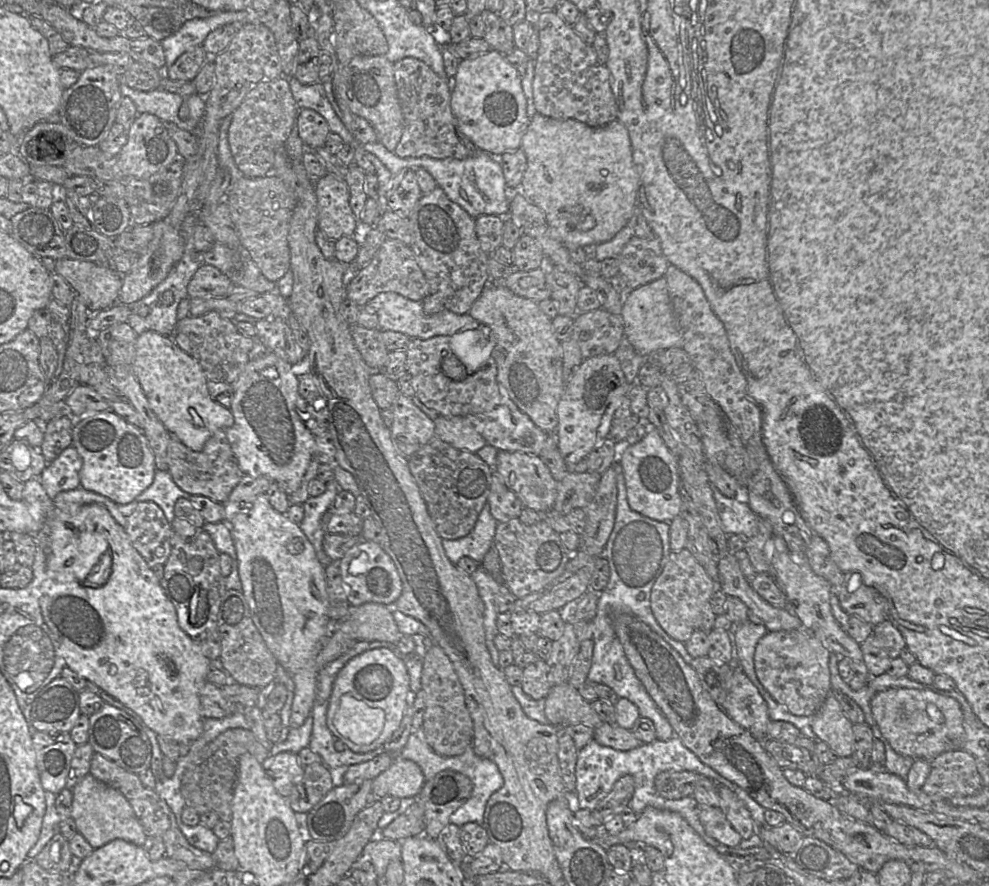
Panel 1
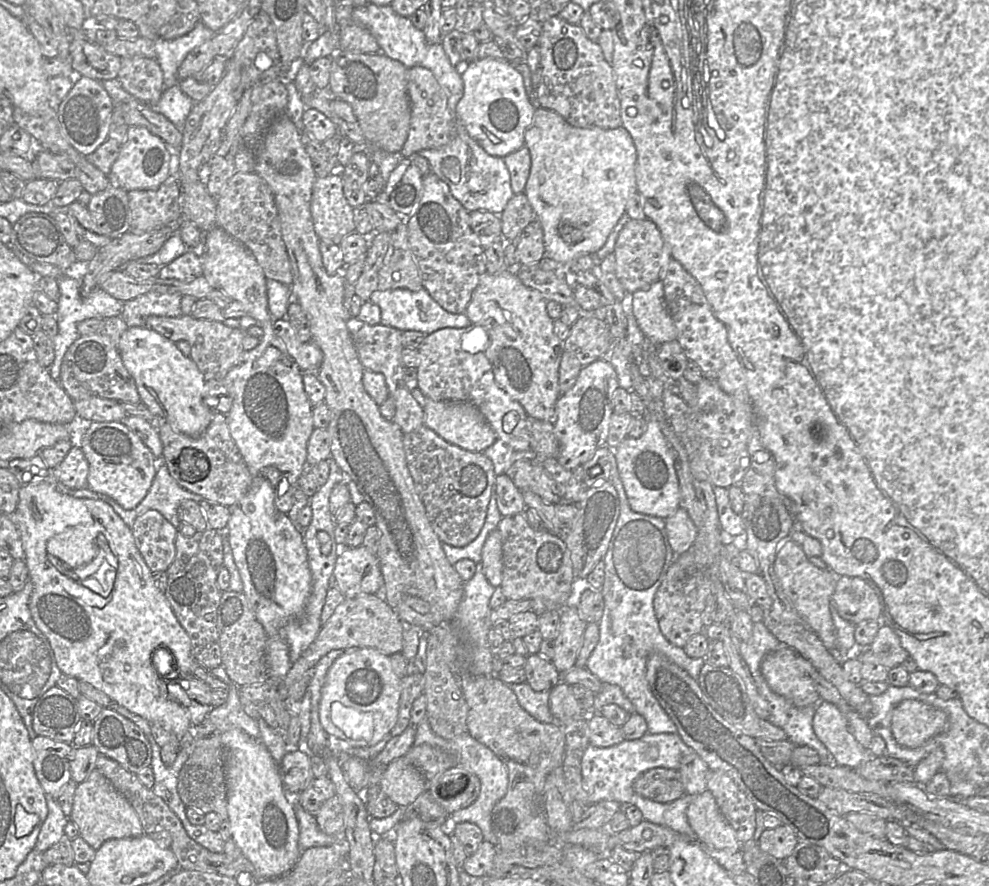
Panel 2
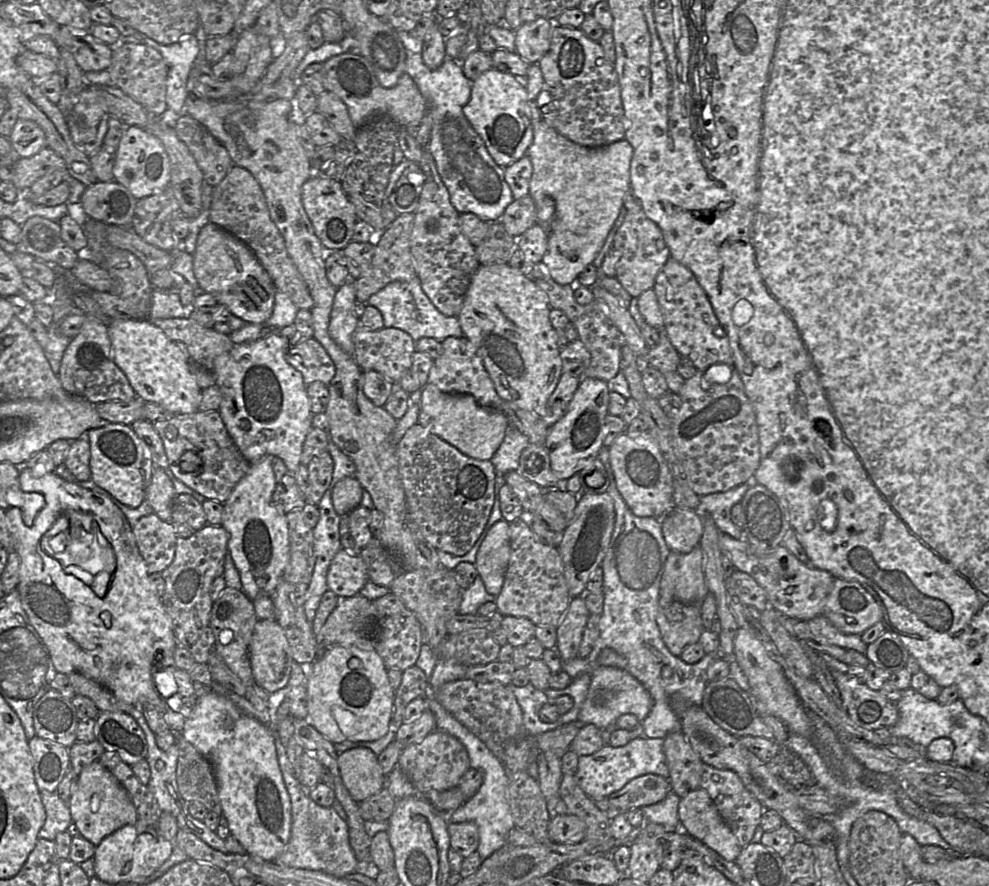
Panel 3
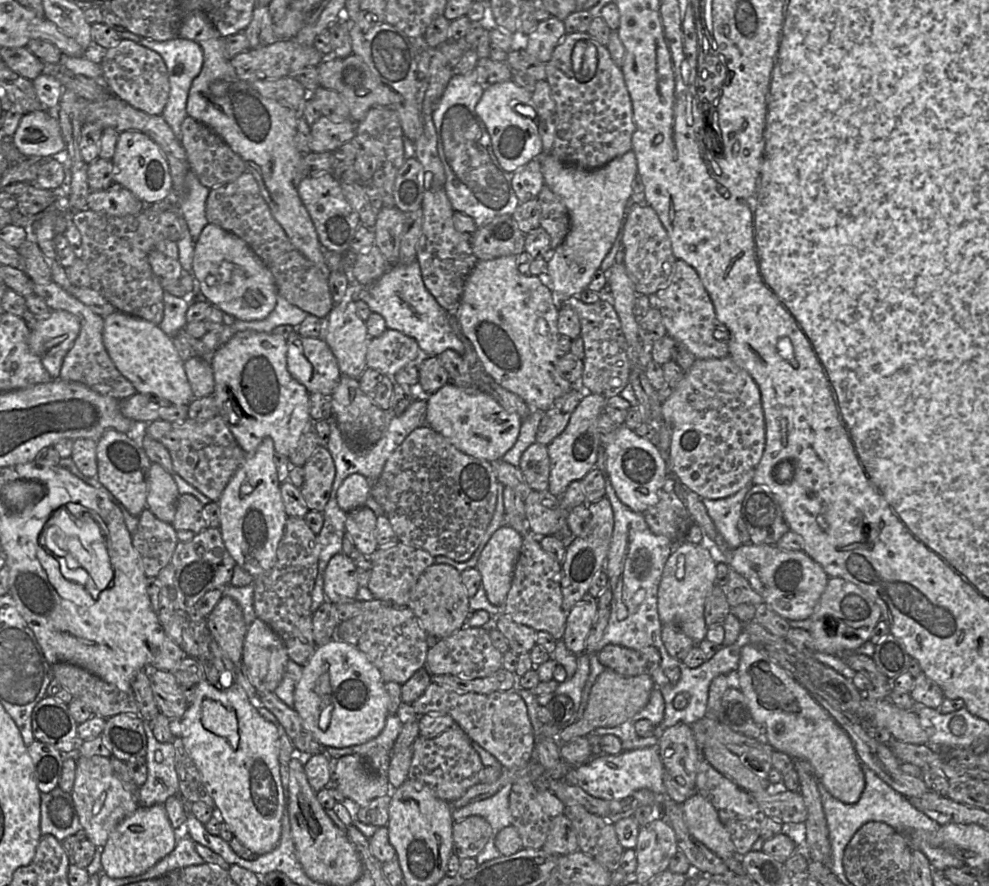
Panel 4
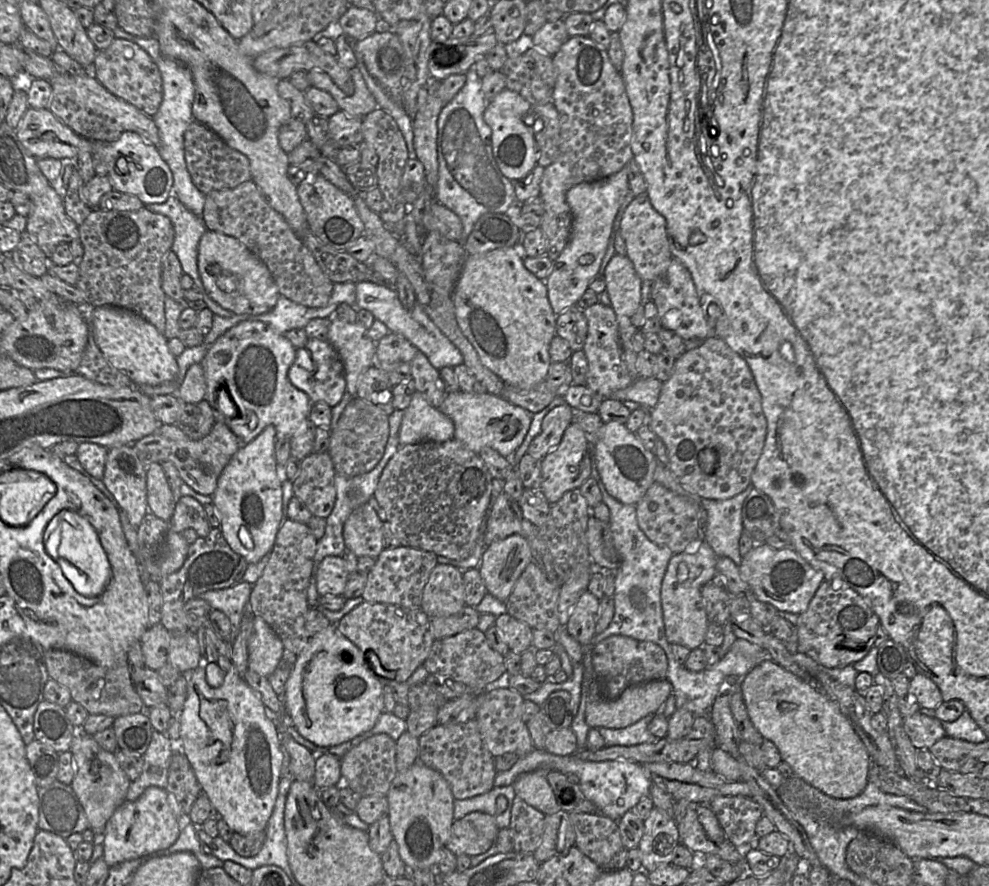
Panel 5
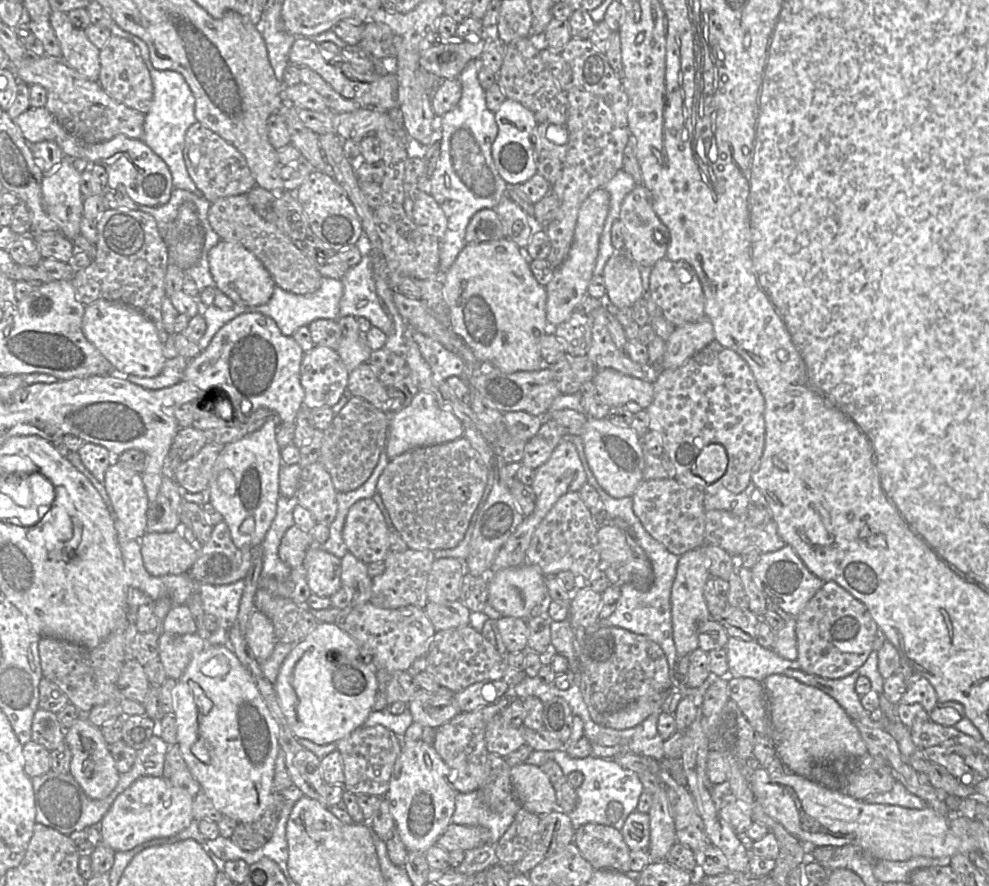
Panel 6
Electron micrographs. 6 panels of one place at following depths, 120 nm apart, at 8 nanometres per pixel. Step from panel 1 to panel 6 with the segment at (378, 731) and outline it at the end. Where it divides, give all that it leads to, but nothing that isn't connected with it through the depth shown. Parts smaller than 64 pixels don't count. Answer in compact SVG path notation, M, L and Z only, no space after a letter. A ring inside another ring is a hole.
M319 622L302 641L294 644L274 683L280 707L293 734L325 745L338 742L363 726L373 711L378 693L375 672L340 624Z

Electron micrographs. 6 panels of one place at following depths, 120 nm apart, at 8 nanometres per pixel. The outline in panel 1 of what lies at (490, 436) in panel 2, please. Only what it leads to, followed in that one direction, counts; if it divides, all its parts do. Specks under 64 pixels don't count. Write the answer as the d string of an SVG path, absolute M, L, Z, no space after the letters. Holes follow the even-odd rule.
M439 415L434 419L435 436L451 446L476 453L487 444L486 440L464 417L445 417Z

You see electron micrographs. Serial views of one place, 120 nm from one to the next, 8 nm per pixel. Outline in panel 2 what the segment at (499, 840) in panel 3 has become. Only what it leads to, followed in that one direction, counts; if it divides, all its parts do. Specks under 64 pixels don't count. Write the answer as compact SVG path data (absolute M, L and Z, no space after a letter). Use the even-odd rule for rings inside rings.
M426 715L415 726L415 729L414 746L429 744L443 749L457 758L459 767L473 772L480 780L480 791L476 800L468 807L454 812L449 818L449 825L456 825L462 822L474 823L481 829L484 840L496 846L497 839L491 828L491 812L496 803L501 800L507 792L508 772L505 765L491 749L475 740L468 732L452 739L444 739L436 735L432 731Z

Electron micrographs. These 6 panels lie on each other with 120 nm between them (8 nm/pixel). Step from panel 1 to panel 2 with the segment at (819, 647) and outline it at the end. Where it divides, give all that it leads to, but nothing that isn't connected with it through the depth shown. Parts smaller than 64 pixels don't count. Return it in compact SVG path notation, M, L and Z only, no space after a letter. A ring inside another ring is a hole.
M788 646L766 655L761 664L761 673L770 689L796 707L823 701L814 685L815 671L807 659Z

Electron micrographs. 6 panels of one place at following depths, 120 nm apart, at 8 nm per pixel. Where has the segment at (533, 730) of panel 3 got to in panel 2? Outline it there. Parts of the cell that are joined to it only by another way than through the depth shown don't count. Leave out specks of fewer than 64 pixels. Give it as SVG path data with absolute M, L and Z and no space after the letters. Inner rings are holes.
M526 682L507 685L515 693L520 706L534 719L546 724L555 722L549 709L550 691L536 692Z

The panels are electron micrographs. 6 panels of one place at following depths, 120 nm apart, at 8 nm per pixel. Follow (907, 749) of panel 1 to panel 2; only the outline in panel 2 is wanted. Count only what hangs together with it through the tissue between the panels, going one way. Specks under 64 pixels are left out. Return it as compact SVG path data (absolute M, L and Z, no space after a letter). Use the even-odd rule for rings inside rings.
M907 699L892 711L891 732L899 745L918 748L942 733L947 723L944 711L919 700Z

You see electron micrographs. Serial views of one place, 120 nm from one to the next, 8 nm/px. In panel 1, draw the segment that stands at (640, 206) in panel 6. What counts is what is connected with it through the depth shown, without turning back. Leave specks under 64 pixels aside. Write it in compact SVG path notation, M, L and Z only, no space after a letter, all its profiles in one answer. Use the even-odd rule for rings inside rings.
M634 235L624 245L616 259L619 269L618 275L623 277L629 291L665 276L667 267L670 264L663 254L660 241L656 235L647 239Z

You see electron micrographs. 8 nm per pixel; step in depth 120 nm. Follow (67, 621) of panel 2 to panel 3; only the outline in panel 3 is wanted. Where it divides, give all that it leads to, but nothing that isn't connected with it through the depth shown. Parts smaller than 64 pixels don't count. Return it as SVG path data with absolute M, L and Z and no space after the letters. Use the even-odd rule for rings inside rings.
M21 468L20 484L8 489L6 501L10 507L5 510L5 515L13 536L13 549L20 557L17 591L30 624L48 650L54 668L66 675L79 673L135 707L154 706L162 713L170 730L181 735L186 718L173 711L154 686L165 668L158 649L169 646L174 662L178 645L171 618L150 580L147 564L138 550L127 518L107 497L107 491L97 493L85 489L54 472L33 477L31 470ZM29 493L40 493L45 499L45 505L36 514L32 526L26 526L22 516L23 505L29 504ZM61 515L69 519L72 538L91 544L94 534L101 531L110 544L116 557L116 570L104 598L99 598L75 576L65 573L59 561L42 550L43 535Z

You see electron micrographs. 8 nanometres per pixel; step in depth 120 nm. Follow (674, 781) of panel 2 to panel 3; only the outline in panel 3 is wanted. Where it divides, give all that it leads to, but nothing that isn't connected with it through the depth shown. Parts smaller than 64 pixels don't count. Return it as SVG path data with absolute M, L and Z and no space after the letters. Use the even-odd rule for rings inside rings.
M646 774L632 779L619 791L596 800L595 805L611 820L632 809L656 804L670 791L668 779L656 774Z

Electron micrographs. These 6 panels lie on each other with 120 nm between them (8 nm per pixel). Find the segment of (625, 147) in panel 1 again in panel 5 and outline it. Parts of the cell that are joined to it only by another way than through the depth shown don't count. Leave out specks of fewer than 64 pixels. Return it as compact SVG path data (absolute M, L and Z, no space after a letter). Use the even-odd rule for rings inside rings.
M626 166L607 178L583 182L567 191L566 201L572 212L572 233L566 247L553 262L553 267L544 281L548 300L556 315L571 306L576 306L592 280L598 275L607 251L615 217L629 191Z

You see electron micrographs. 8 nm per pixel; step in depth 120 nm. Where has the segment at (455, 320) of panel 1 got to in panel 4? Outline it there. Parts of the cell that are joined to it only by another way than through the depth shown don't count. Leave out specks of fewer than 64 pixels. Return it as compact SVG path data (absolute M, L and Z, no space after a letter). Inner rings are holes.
M415 259L408 265L395 264L379 279L359 293L359 299L367 304L371 312L385 320L386 328L399 331L413 338L423 356L438 356L447 349L464 355L464 344L460 334L451 326L451 316L436 302L423 284L420 266Z

